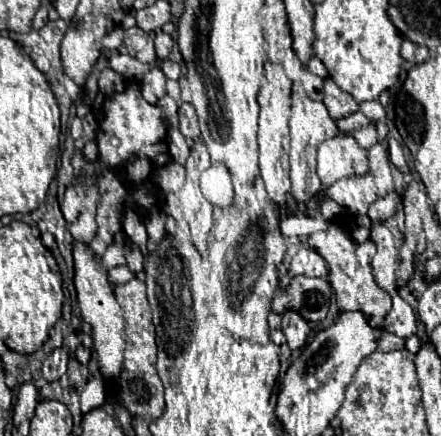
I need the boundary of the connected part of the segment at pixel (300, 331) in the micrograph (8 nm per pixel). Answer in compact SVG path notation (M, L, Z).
M285 310L281 314L281 330L287 338L287 346L291 350L299 350L308 343L311 329L306 320L295 310Z

